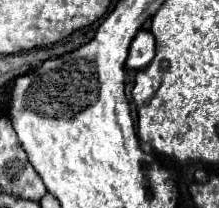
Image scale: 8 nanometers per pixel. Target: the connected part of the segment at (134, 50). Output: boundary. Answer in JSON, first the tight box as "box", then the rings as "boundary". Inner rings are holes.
{"box":[127,30,155,68],"boundary":[[[139,30],[137,36],[131,42],[129,48],[129,58],[127,58],[127,68],[145,68],[155,56],[155,38],[147,30]]]}

